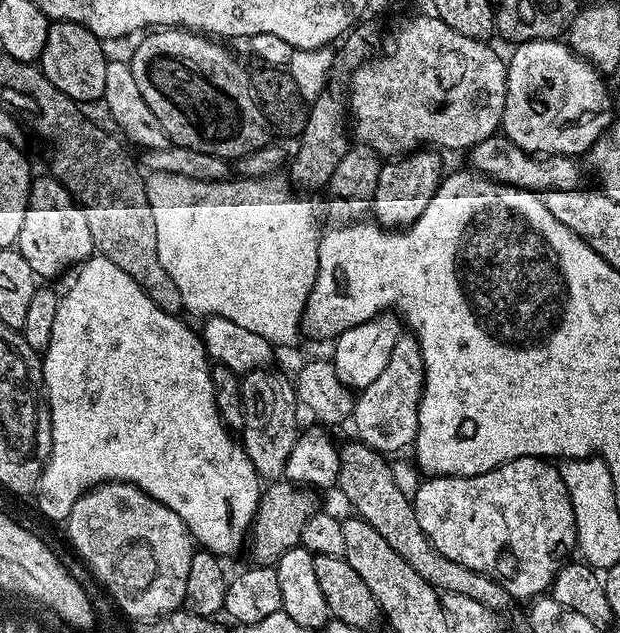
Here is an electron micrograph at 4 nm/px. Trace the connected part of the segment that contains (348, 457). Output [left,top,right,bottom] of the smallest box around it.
[337,441,512,613]

